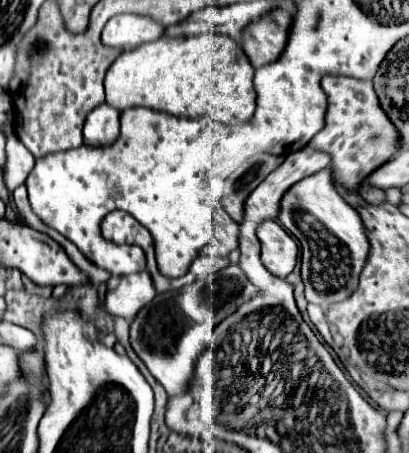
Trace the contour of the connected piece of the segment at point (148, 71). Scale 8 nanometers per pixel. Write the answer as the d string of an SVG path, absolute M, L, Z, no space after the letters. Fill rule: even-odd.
M197 34L197 36L163 36L155 42L141 44L131 52L123 52L107 70L105 76L105 94L107 104L117 110L125 110L131 106L145 106L153 110L161 110L173 116L195 118L209 116L211 120L219 120L223 124L245 124L251 120L255 112L255 90L253 90L253 66L243 54L239 42L223 34Z

